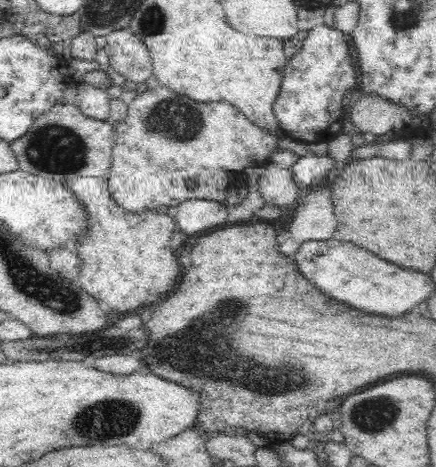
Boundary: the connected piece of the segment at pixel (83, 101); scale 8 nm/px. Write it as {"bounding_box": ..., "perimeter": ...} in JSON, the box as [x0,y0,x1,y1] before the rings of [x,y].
{"bounding_box":[74,81,111,120],"perimeter":[[[83,81],[77,82],[76,86],[78,101],[74,104],[80,108],[80,111],[92,119],[109,120],[111,98],[108,92]]]}

